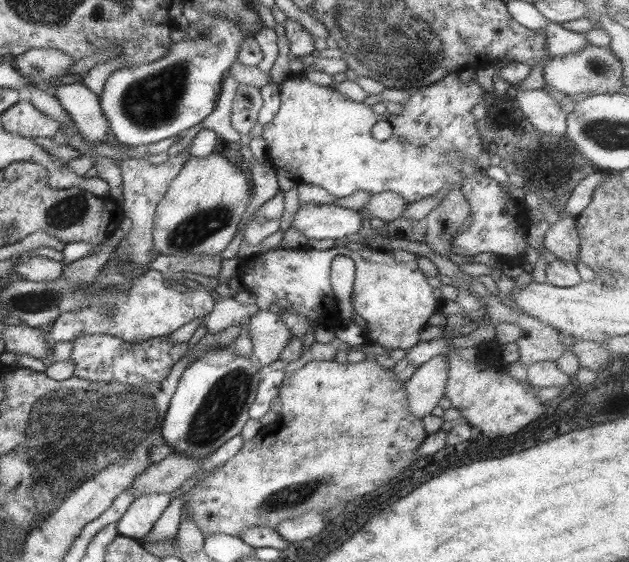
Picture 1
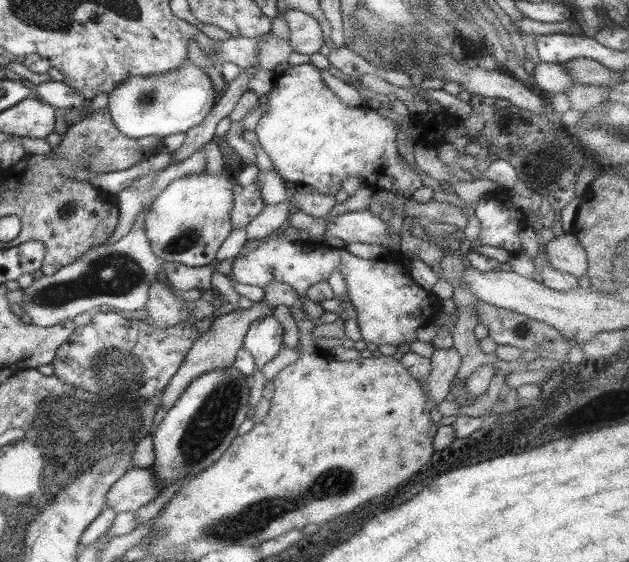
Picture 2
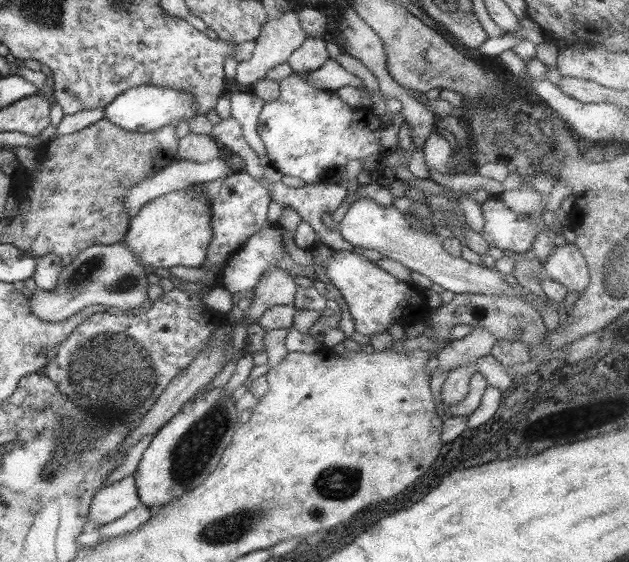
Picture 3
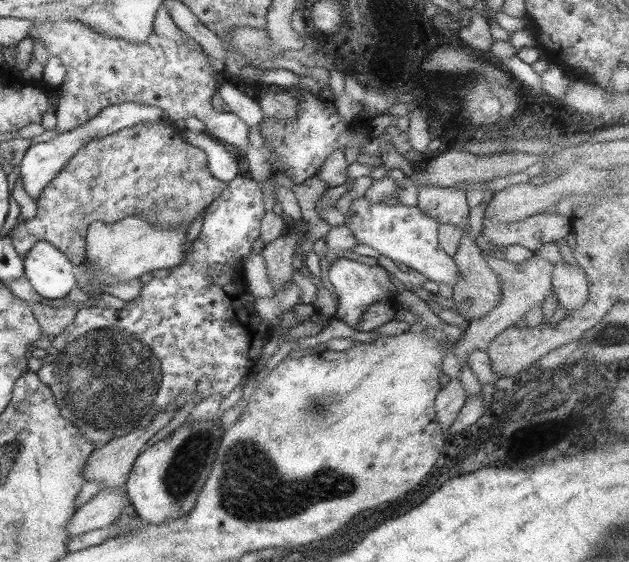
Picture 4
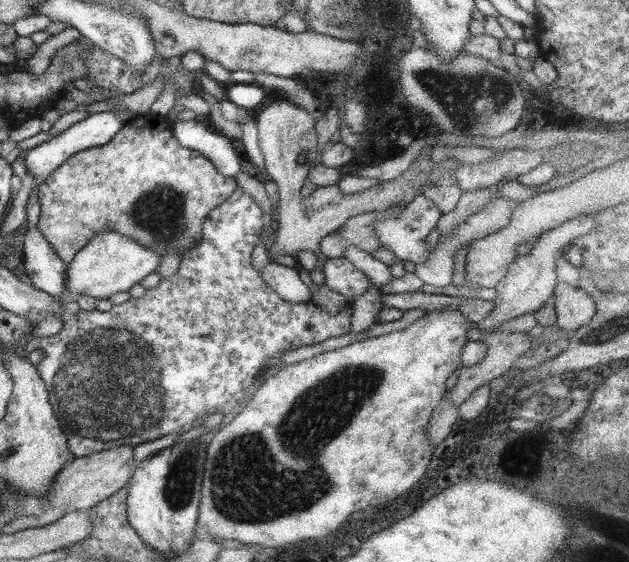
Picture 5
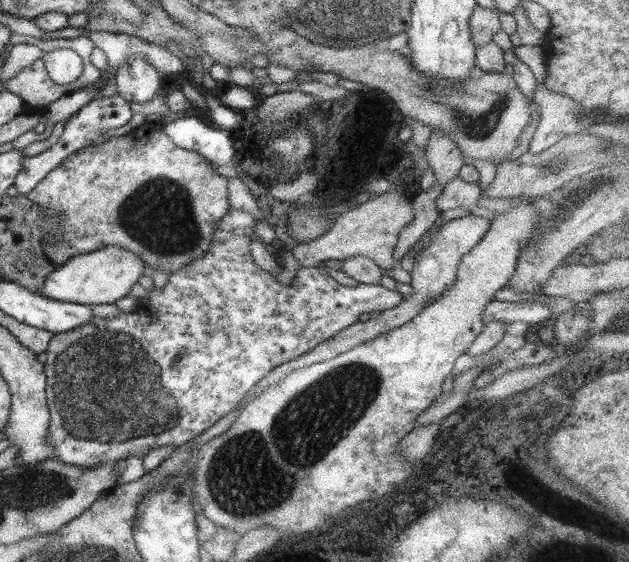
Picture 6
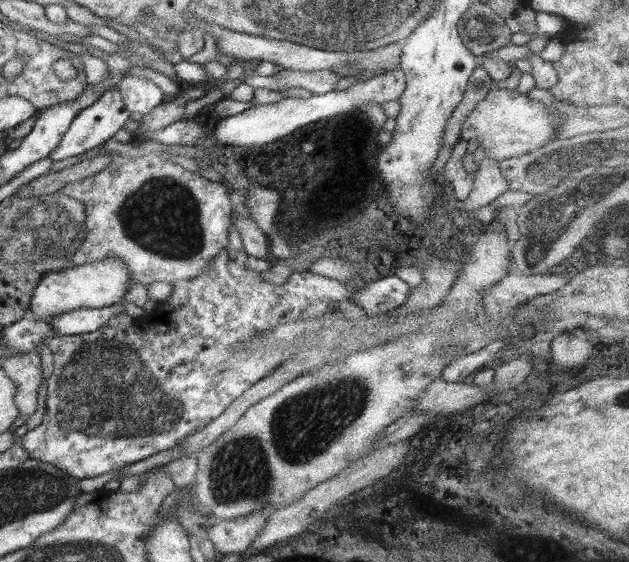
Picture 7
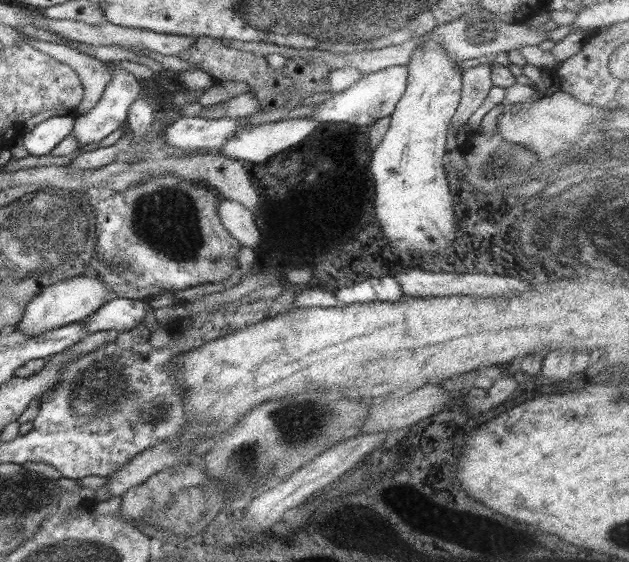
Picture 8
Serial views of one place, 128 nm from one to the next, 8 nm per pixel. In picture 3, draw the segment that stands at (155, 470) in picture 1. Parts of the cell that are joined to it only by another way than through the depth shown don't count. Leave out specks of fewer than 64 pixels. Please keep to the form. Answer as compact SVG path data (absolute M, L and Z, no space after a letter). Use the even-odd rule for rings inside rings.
M129 475L96 490L90 500L86 520L104 525L121 518L139 503L132 475Z

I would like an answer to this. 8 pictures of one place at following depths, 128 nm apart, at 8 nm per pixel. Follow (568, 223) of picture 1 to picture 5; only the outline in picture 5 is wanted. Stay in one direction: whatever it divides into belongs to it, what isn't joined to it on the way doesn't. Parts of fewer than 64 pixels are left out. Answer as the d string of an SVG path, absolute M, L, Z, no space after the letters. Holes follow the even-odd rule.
M557 282L553 291L553 310L558 329L575 331L587 324L594 315L593 300L583 289Z

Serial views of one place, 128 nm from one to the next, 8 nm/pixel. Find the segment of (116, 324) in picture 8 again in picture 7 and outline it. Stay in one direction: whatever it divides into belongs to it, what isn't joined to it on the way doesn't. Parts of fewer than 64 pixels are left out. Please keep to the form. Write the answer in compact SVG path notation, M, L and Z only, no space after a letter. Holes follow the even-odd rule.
M120 302L103 308L79 308L51 316L47 326L57 336L87 334L107 326L107 321L120 312L125 312Z

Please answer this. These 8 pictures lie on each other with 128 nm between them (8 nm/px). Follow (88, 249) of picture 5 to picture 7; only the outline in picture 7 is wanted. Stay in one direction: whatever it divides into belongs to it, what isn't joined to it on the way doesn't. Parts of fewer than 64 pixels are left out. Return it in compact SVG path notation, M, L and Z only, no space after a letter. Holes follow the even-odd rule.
M106 258L91 264L73 266L61 272L48 272L36 284L27 311L35 320L49 323L51 316L62 312L79 308L103 308L117 304L127 292L128 285L126 268L118 258Z

